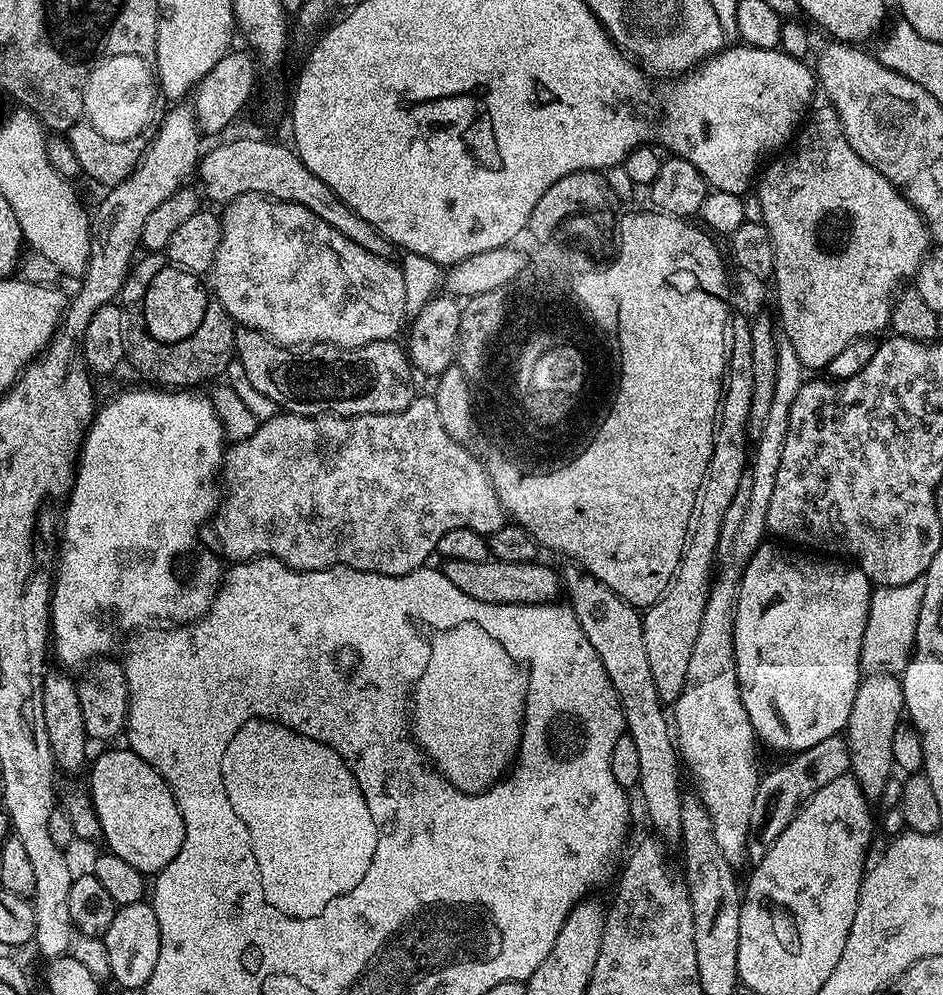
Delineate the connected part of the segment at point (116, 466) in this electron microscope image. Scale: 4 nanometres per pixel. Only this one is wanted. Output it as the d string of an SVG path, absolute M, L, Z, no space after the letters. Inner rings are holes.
M160 386L144 387L148 388L132 388L129 392L114 397L104 409L101 407L93 415L82 441L72 491L68 493L66 503L62 508L62 527L58 532L58 559L54 564L54 583L50 597L50 644L54 649L55 659L57 656L68 668L76 668L79 664L94 659L95 656L107 657L104 656L107 652L114 651L124 639L125 643L129 637L141 630L148 630L153 626L190 624L207 614L212 608L214 598L220 592L222 560L215 551L212 553L206 545L200 544L200 527L211 516L213 519L217 515L222 504L218 477L222 472L226 451L224 427L214 410L211 399L205 393L203 396L198 392L200 390L165 390Z

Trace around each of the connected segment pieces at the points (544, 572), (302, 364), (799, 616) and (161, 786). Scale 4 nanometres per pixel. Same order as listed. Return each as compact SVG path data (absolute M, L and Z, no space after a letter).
M450 559L443 563L442 571L448 581L466 597L487 604L540 604L553 601L560 592L559 573L541 562L510 563L488 559L486 562L469 562Z
M240 328L236 333L235 355L242 362L242 367L246 369L246 378L250 378L250 383L257 388L266 398L270 398L276 403L277 409L284 412L293 412L296 416L365 416L366 414L390 414L391 412L401 412L410 406L410 402L416 399L418 389L412 385L412 376L414 369L409 363L408 353L403 347L396 345L395 339L375 340L361 348L339 348L337 344L314 344L301 347L299 350L293 350L288 346L281 346L276 341L256 332L253 328Z
M761 544L740 574L734 618L736 673L742 706L746 706L746 714L750 714L757 741L776 752L795 754L814 746L814 742L822 742L822 738L839 736L847 729L850 706L854 706L862 679L862 634L866 634L874 585L866 573L851 562L805 554L776 544Z
M127 746L102 753L91 766L87 791L100 823L100 836L108 843L107 851L145 874L158 873L174 862L178 850L182 850L184 823L162 774Z

